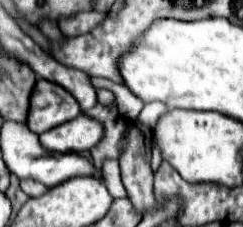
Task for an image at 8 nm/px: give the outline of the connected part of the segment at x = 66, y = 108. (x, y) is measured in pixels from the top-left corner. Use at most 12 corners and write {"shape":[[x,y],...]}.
{"shape":[[37,79],[27,127],[39,135],[79,113],[71,93]]}

